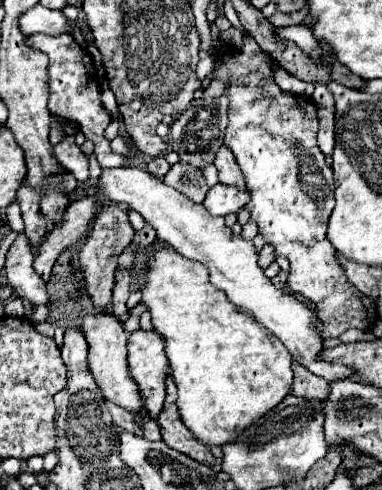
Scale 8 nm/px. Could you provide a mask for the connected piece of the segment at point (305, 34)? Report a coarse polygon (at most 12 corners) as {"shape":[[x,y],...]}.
{"shape":[[304,25],[276,27],[282,39],[324,61],[322,45]]}

